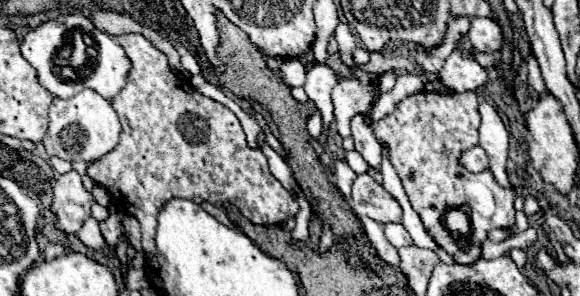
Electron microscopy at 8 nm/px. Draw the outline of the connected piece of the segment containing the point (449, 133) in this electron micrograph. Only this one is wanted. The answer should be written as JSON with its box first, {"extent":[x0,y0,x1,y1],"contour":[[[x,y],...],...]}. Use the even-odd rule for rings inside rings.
{"extent":[374,92,514,264],"contour":[[[418,92],[404,98],[388,118],[374,124],[378,140],[390,144],[390,162],[402,180],[414,212],[422,218],[422,224],[428,228],[428,234],[436,244],[460,264],[472,264],[480,256],[480,244],[490,230],[514,226],[514,192],[498,186],[488,170],[472,174],[460,164],[462,152],[479,144],[480,120],[474,92],[452,96]],[[450,208],[462,208],[470,216],[476,238],[466,242],[458,240],[458,246],[450,246],[450,232],[444,228],[444,214]]]}

